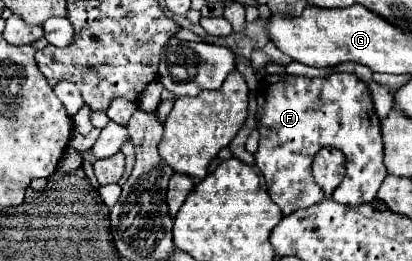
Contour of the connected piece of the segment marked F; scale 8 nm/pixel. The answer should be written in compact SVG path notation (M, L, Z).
M333 73L323 79L305 79L295 75L267 75L257 91L257 129L259 149L255 153L257 167L261 169L271 199L281 207L283 215L291 215L297 209L307 209L323 199L323 189L311 175L311 163L317 151L323 147L335 147L347 157L347 171L341 185L335 189L333 199L345 205L371 203L387 169L383 165L383 143L381 143L381 121L375 113L373 99L365 81L353 73Z

